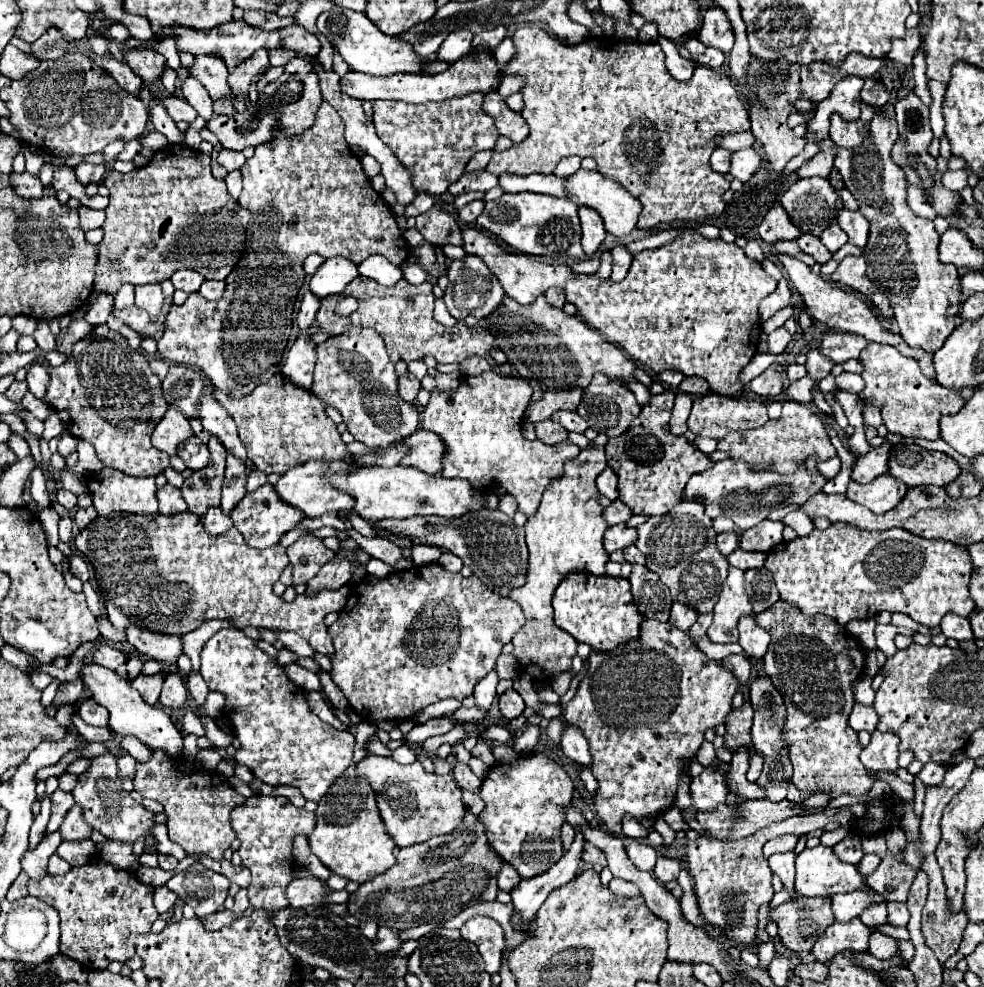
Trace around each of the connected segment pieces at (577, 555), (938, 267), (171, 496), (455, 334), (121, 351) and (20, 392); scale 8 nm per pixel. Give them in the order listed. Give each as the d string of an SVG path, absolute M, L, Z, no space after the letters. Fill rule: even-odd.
M598 434L588 450L582 450L578 458L568 460L564 464L562 478L554 480L544 496L542 502L532 518L524 524L526 530L526 544L530 550L528 558L528 572L526 584L514 588L510 598L520 604L526 616L526 624L514 636L514 658L522 674L528 674L536 684L548 684L560 672L570 672L572 658L576 656L578 642L568 634L562 632L554 624L552 614L552 596L556 586L564 580L566 574L586 572L594 576L604 574L604 564L608 562L608 554L602 546L602 536L608 524L602 518L602 506L598 504L598 488L594 484L596 476L606 468L604 444L606 436Z
M894 104L876 108L870 122L870 138L866 138L862 146L848 150L834 144L834 166L840 170L846 188L860 202L858 210L870 220L870 236L862 250L868 264L868 278L888 296L906 344L936 352L956 328L954 316L960 312L960 282L956 268L938 260L940 236L934 224L914 216L906 204L904 172L890 158L890 148L896 138Z
M170 484L164 488L158 488L158 502L160 502L160 514L176 514L176 512L186 512L186 500L182 500L182 492Z
M358 276L356 280L352 280L346 286L346 294L338 294L338 296L326 296L322 300L322 306L316 314L316 324L320 328L320 332L330 332L330 334L340 334L346 332L352 326L368 326L374 328L386 344L388 356L390 360L396 362L412 362L412 360L422 360L424 356L434 356L436 362L440 364L460 364L470 356L480 356L490 360L490 352L494 348L498 348L494 336L490 334L490 330L486 330L484 326L466 326L466 324L456 324L456 326L444 326L440 322L434 320L432 316L434 312L434 294L432 294L432 284L424 282L424 284L410 284L408 280L400 280L394 286L382 286L376 280ZM346 296L354 296L358 300L358 310L352 316L340 316L336 314L336 306L342 298Z
M106 324L96 326L92 334L88 334L74 346L72 354L62 366L50 368L50 378L52 380L44 400L54 408L64 428L72 436L82 438L96 448L98 458L108 468L120 470L130 476L158 476L160 472L164 472L164 468L168 468L170 456L166 456L166 452L156 450L150 444L154 424L158 424L158 420L162 420L162 416L168 410L168 404L162 396L162 382L150 372L146 356L130 348L124 336L112 332Z
M12 382L12 386L8 388L8 392L6 392L6 396L12 400L12 402L20 402L22 400L22 396L24 396L24 392L26 392L26 382Z

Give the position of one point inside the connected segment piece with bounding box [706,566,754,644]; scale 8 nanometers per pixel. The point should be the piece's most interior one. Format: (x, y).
(733, 603)

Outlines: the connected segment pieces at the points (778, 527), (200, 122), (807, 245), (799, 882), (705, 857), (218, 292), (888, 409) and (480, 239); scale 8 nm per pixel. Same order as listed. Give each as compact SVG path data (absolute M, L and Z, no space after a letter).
M762 520L754 528L742 532L740 536L740 548L752 550L752 552L770 552L774 544L782 542L782 522Z
M197 117L196 120L190 124L189 128L185 132L185 144L195 150L199 149L201 142L203 141L199 135L201 129L206 125L206 121L202 117Z
M802 234L802 236L796 238L796 244L800 244L800 248L802 248L806 254L810 254L810 256L812 256L816 262L820 262L820 264L824 264L824 262L828 262L828 260L832 258L832 254L826 250L826 246L820 242L818 236Z
M816 846L816 848L806 848L804 852L800 852L796 856L796 892L802 896L832 896L838 892L854 892L854 890L866 890L872 892L870 886L866 886L866 880L862 878L862 874L856 870L856 866L840 862L832 848L828 846Z
M828 808L824 812L808 812L802 816L792 816L790 820L782 820L778 824L770 824L742 840L734 842L720 842L720 840L690 840L686 846L686 862L690 868L690 876L694 878L694 892L698 898L698 908L704 914L704 918L720 926L728 940L750 946L754 942L754 932L758 930L758 912L762 904L768 904L774 896L772 888L772 876L768 862L762 858L762 846L778 838L782 834L810 834L817 829L824 829L825 826L834 820L842 826L848 826L852 820L850 812L836 812L836 808Z
M206 280L202 286L200 286L200 294L206 298L206 300L220 300L222 294L226 290L226 282L212 282L212 280Z
M870 342L860 354L860 364L864 366L862 378L866 386L858 396L866 404L874 404L880 408L884 426L892 434L936 440L940 438L940 416L956 414L966 402L962 396L958 396L958 392L950 392L950 388L942 388L936 380L926 378L920 372L918 362L902 356L894 346Z
M464 226L462 236L464 250L480 256L490 272L500 280L506 296L514 298L518 304L530 304L548 288L560 288L566 294L566 302L572 302L578 308L578 314L588 326L600 330L608 342L618 344L632 360L648 366L654 374L664 370L680 370L686 376L702 376L708 380L712 392L724 396L734 396L742 390L738 374L754 356L760 338L758 304L776 290L776 280L762 270L760 262L748 258L736 244L728 244L722 238L708 240L696 230L686 228L684 234L680 234L674 242L636 254L628 276L622 282L614 282L610 278L602 280L596 274L578 274L564 264L550 266L532 262L524 254L510 254L500 248L490 234L472 226Z

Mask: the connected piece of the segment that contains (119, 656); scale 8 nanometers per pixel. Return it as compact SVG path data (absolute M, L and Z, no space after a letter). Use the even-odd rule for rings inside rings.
M100 646L94 654L92 654L92 660L104 668L110 668L110 670L116 670L118 666L122 666L126 662L126 656L112 648L112 646Z

